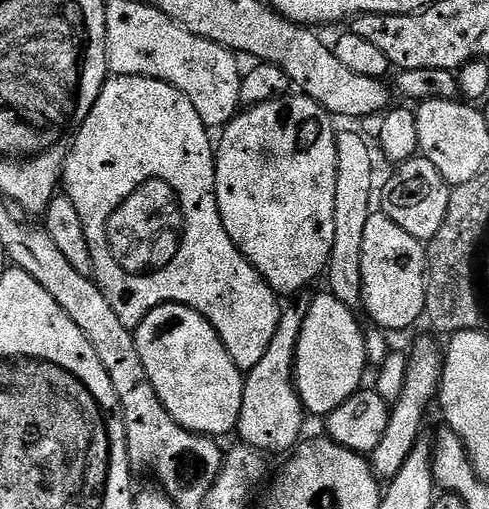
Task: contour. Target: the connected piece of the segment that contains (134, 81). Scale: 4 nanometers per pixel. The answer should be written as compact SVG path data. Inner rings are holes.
M111 76L103 85L100 95L96 99L96 103L92 107L92 111L88 111L88 115L84 119L84 123L78 128L78 134L74 136L74 143L70 147L70 153L66 156L66 163L62 166L62 180L60 182L61 188L64 190L64 195L68 199L72 199L72 207L76 207L76 212L80 214L80 223L84 223L84 235L88 241L88 251L92 255L92 263L94 268L92 270L93 280L97 281L98 289L104 295L104 299L108 301L112 307L112 311L116 315L116 319L120 319L120 323L124 323L124 327L128 330L135 330L138 324L146 318L151 311L161 305L186 305L192 311L196 311L204 319L208 319L208 323L220 335L220 339L224 343L224 347L228 351L228 355L232 359L232 363L236 363L236 367L243 371L249 371L252 367L256 367L256 363L260 363L260 359L264 359L264 354L268 352L268 343L272 343L272 335L276 335L276 323L280 323L280 315L284 308L279 294L271 289L270 285L250 266L250 262L246 260L244 254L232 243L232 239L228 235L228 231L224 231L224 223L220 219L220 211L218 210L218 200L214 194L214 158L216 156L215 146L212 144L212 137L208 132L205 123L200 119L200 115L196 115L196 107L192 107L190 100L184 96L180 91L176 91L176 87L172 87L163 81L156 79L148 79L147 77L116 77Z

